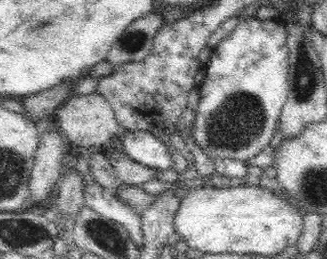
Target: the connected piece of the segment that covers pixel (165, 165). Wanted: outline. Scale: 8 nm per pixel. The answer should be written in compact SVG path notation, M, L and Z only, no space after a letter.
M149 131L122 133L117 147L123 149L133 161L158 172L172 168L171 154L167 146Z

